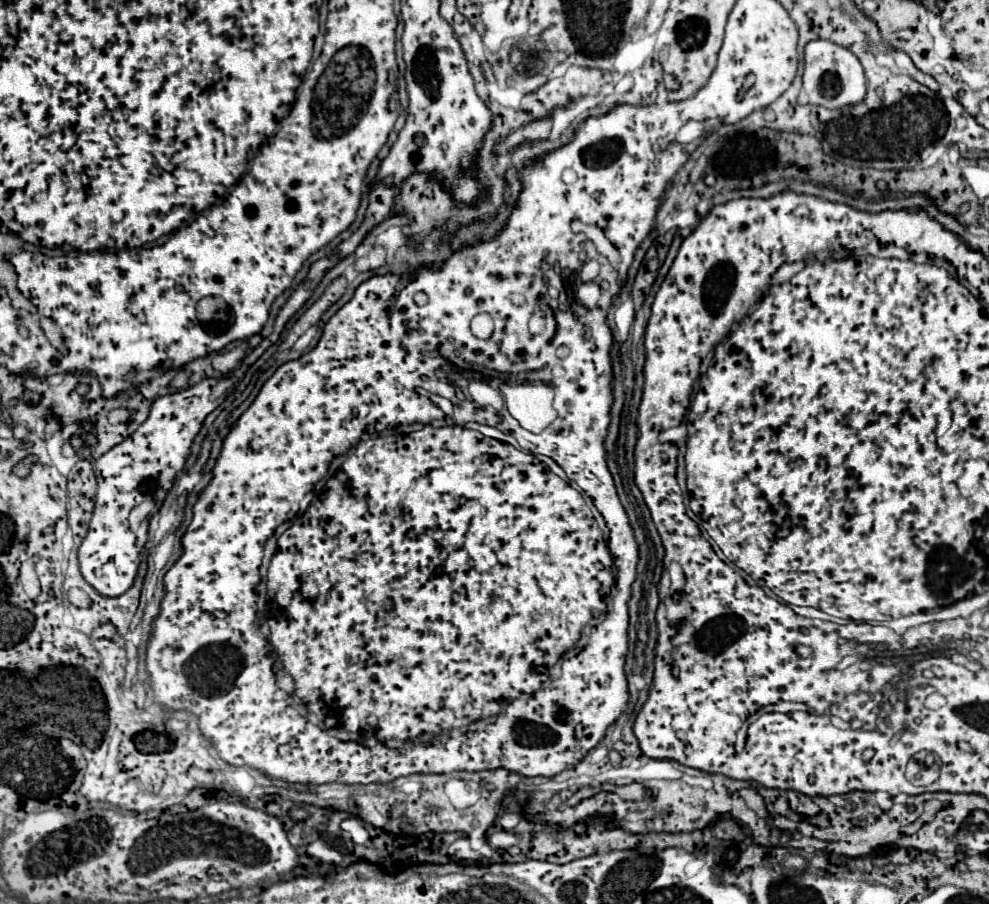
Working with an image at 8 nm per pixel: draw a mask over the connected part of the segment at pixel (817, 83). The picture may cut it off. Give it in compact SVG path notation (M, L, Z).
M810 41L804 51L804 85L802 97L810 105L820 105L826 109L840 109L846 105L862 103L866 97L864 69L854 53L830 41Z

